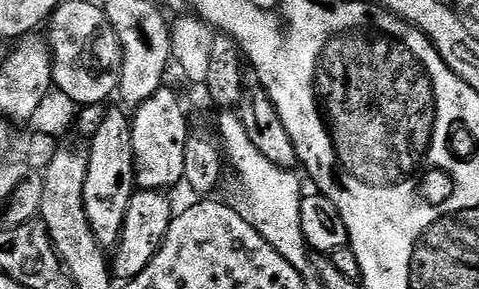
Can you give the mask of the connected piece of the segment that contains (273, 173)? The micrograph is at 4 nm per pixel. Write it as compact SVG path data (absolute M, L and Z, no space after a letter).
M225 109L218 115L221 115L217 123L221 126L219 139L224 154L230 164L233 162L233 171L241 182L241 192L235 200L237 211L269 242L279 257L287 260L297 271L308 272L311 252L305 245L303 225L299 225L299 209L303 198L300 181L293 176L294 172L290 168L267 161L267 157L263 157L263 153L251 145L251 137L247 137L247 129L243 129L243 121L237 116L236 110Z

